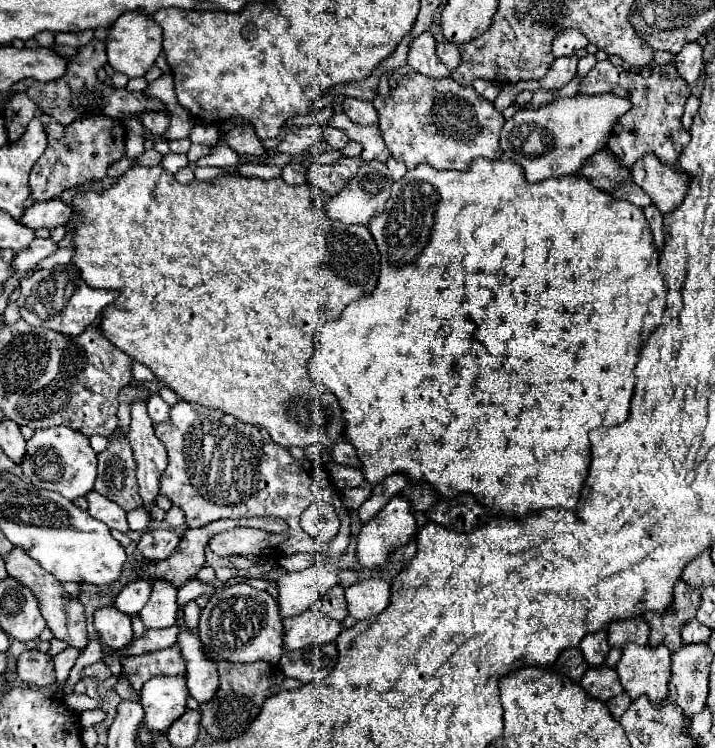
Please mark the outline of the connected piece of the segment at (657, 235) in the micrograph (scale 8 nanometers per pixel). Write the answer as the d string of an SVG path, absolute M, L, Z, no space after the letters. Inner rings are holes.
M653 205L645 207L643 213L645 213L645 219L647 219L649 229L651 229L651 233L653 233L653 241L655 241L657 251L663 251L665 235L663 235L663 217L661 217L661 213L659 213L657 209L653 209Z

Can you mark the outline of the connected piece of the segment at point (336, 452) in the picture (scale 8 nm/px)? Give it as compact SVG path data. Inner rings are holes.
M347 439L337 441L337 443L331 447L329 453L331 453L333 461L339 463L339 465L347 465L347 467L355 467L355 469L361 467L359 457L357 457L357 453L355 453L355 447L351 447Z

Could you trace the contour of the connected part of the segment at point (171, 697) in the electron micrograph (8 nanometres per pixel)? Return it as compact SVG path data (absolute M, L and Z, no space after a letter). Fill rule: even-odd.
M151 679L141 691L141 701L145 709L145 725L151 731L167 731L177 717L187 711L187 679Z

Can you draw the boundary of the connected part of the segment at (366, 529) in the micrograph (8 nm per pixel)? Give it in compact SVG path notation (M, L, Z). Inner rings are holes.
M393 497L375 517L371 517L371 521L367 521L359 535L357 535L357 561L361 563L363 569L383 569L389 555L401 547L407 545L413 535L415 535L417 527L415 527L415 517L411 513L411 509L407 509L407 501L403 501L403 497Z

